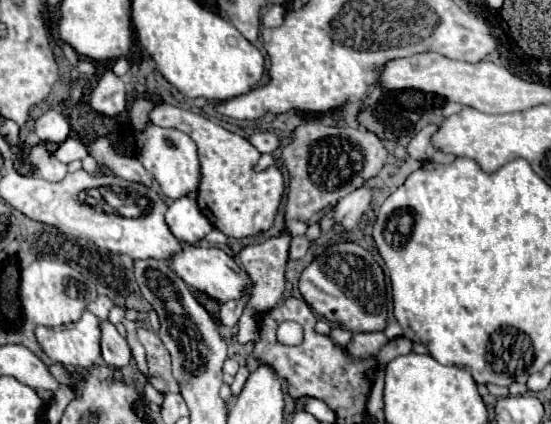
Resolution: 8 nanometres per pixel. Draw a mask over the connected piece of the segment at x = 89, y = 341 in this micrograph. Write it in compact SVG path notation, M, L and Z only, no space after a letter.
M84 312L80 322L74 328L62 330L62 328L48 328L48 326L36 326L36 338L42 346L42 350L54 360L64 366L72 368L92 368L100 358L100 320L92 312Z

